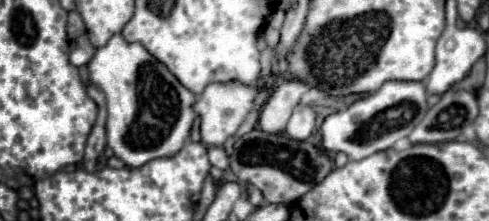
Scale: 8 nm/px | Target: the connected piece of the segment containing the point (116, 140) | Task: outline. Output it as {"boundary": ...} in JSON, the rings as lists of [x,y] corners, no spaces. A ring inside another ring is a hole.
{"boundary":[[[114,34],[106,46],[96,50],[88,70],[90,82],[106,96],[106,136],[114,156],[130,168],[140,168],[154,158],[170,158],[182,150],[196,118],[192,110],[196,96],[142,44],[130,44],[122,34]]]}

